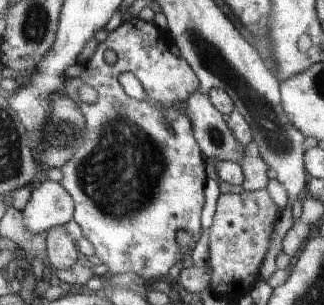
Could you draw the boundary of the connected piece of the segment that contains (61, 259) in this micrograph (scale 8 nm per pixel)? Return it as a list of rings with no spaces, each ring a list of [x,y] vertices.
[[[55,227],[48,233],[49,265],[56,269],[69,270],[83,261],[76,241],[66,227]]]

